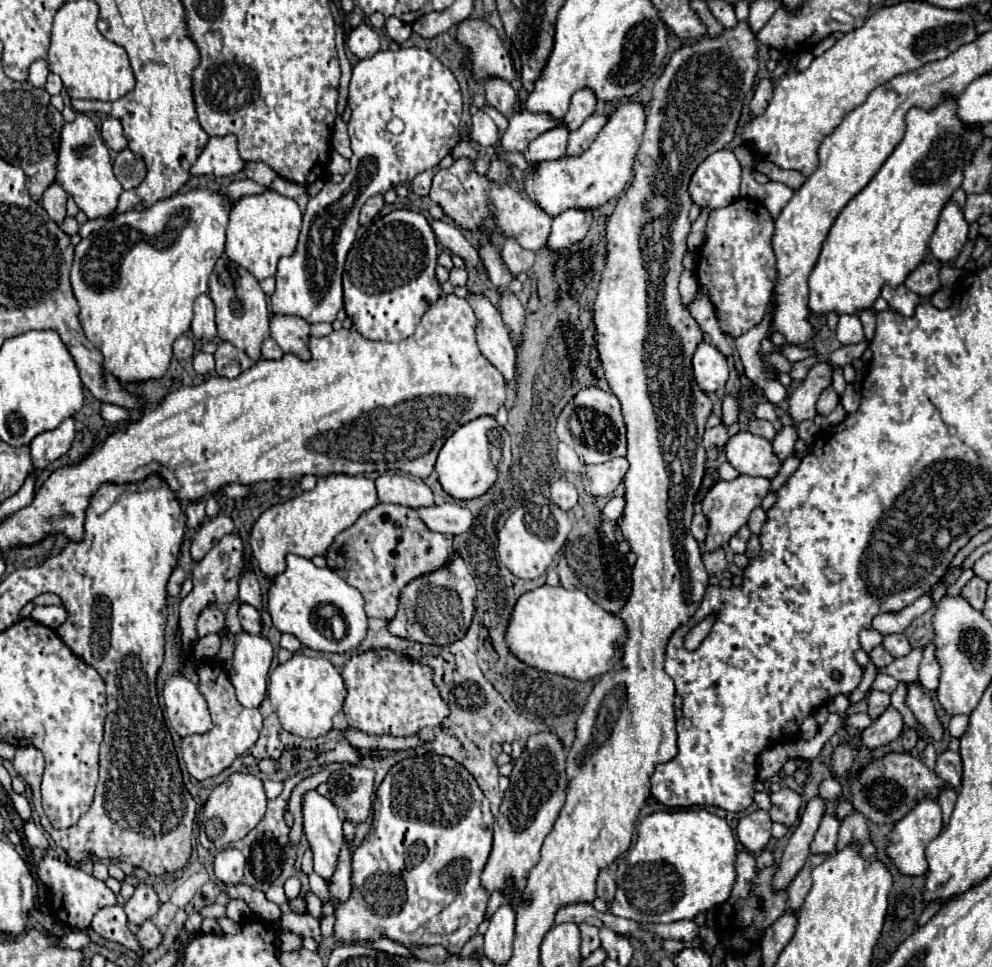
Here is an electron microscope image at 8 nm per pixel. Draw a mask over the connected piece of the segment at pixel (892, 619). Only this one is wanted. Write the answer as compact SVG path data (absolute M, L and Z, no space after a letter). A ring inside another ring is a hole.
M930 595L920 597L918 601L914 601L914 605L908 605L906 609L898 611L898 613L884 613L884 615L876 615L872 621L872 627L876 631L880 631L882 635L894 635L894 633L904 633L914 619L918 619L922 613L926 613L932 607Z

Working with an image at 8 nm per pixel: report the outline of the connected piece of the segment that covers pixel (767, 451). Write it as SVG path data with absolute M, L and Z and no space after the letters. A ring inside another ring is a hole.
M738 431L728 439L726 459L742 475L772 479L780 469L780 461L772 453L770 441L750 431Z

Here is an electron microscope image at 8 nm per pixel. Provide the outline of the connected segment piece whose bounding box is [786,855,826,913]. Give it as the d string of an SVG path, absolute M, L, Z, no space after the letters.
M810 855L806 865L802 867L802 871L796 875L796 879L792 881L792 885L788 887L788 901L786 901L786 909L790 913L798 913L798 909L802 907L810 887L812 887L812 879L810 873L814 867L818 867L822 861L826 859L826 855Z

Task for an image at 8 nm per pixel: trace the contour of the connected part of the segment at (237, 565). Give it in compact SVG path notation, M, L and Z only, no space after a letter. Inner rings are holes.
M226 535L226 537L222 537L222 541L218 541L218 545L214 545L214 549L210 549L210 553L206 553L206 557L194 567L194 571L192 571L194 589L180 603L182 641L184 641L184 645L190 651L198 643L198 635L196 635L198 613L206 605L212 605L212 603L224 605L224 603L230 603L230 601L238 599L238 581L240 581L242 569L244 569L244 545L242 545L242 541L240 541L238 535Z

